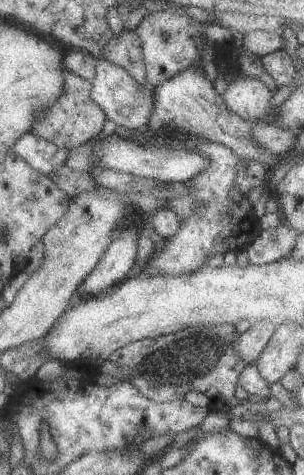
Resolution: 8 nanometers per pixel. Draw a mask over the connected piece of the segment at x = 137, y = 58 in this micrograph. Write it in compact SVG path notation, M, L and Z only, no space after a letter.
M123 28L118 35L113 35L104 46L101 59L120 66L136 82L148 86L145 82L145 67L141 54L141 43L135 30Z

